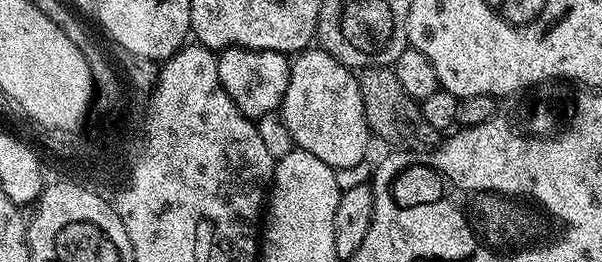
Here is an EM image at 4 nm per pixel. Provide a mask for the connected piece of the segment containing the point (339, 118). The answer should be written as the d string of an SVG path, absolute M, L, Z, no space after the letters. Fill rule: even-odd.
M309 47L291 62L292 70L278 110L293 137L295 148L318 155L334 170L352 168L369 156L368 120L362 107L362 91L357 74L338 63L334 55L319 47Z

